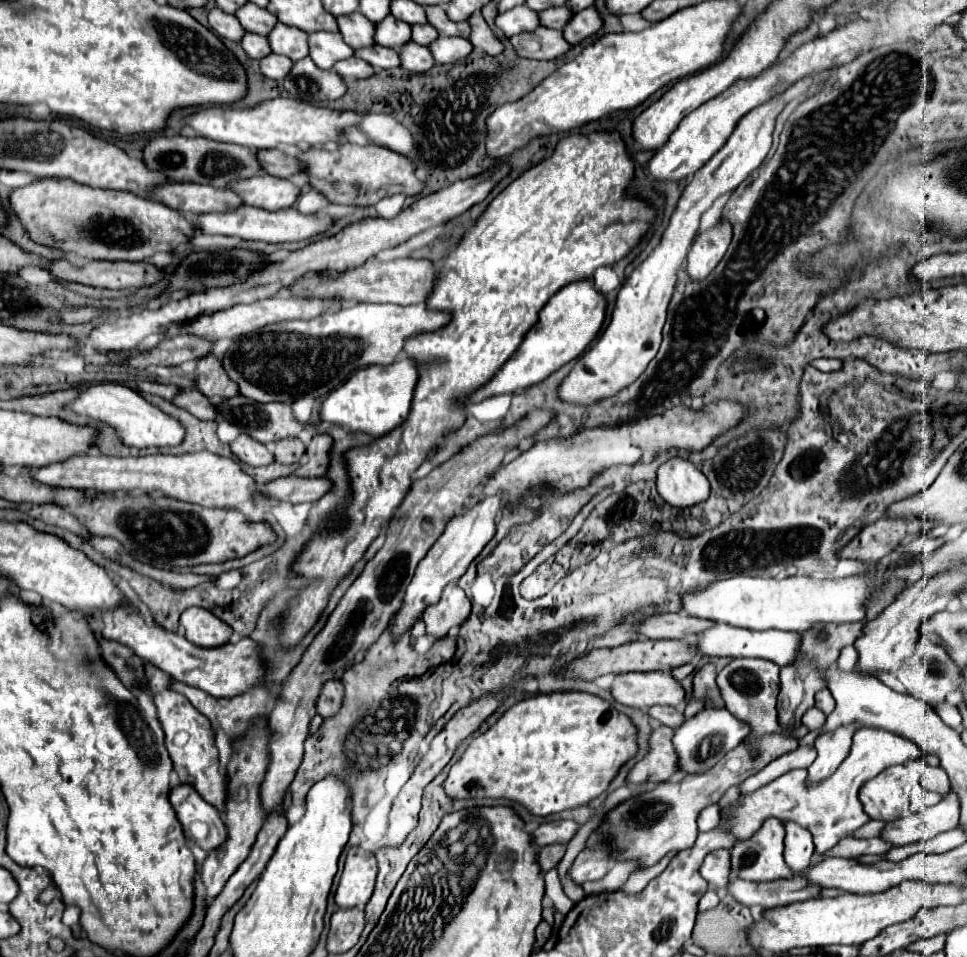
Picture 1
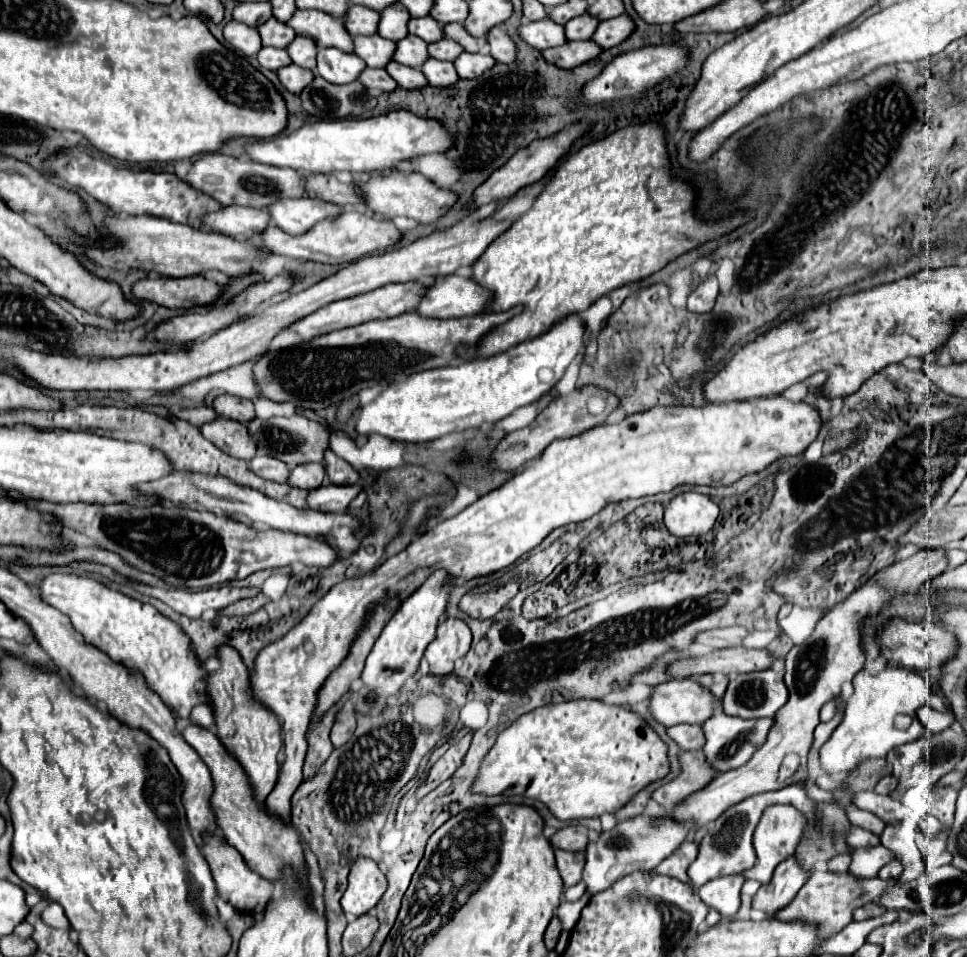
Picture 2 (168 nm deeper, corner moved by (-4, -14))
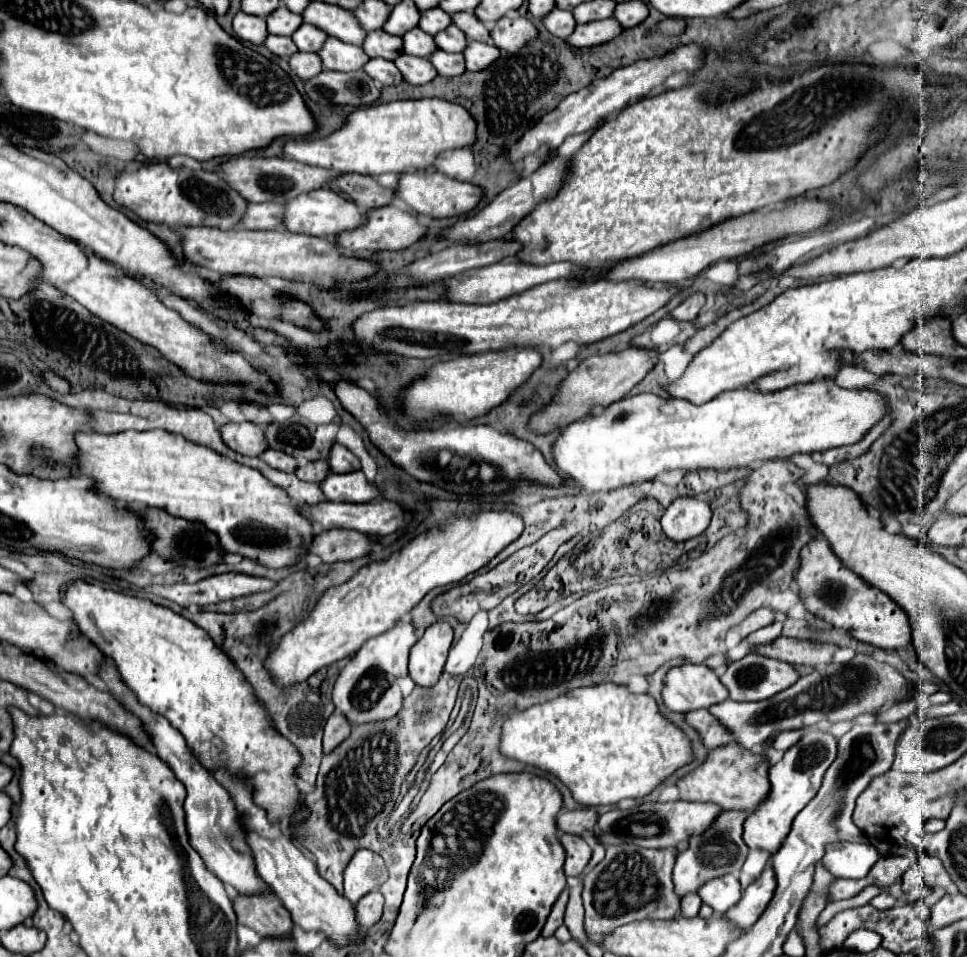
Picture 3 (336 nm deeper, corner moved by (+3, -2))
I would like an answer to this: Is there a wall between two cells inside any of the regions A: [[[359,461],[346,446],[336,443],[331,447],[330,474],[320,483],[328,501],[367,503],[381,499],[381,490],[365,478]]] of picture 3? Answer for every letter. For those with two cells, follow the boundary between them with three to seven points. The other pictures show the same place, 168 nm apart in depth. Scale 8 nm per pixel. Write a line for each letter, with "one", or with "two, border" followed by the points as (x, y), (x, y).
A: two, border (360, 470), (347, 473), (330, 472)

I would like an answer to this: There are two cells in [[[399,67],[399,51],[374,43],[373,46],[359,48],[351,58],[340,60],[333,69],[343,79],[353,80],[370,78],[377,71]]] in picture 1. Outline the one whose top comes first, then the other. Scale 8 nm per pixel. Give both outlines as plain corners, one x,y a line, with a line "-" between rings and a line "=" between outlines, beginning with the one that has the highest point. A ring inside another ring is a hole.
376,43
373,46
359,48
355,51
355,55
373,66
376,72
401,67
399,51
394,48
379,46
=
356,55
347,60
340,60
333,69
345,80
370,78
376,73
373,66
356,57

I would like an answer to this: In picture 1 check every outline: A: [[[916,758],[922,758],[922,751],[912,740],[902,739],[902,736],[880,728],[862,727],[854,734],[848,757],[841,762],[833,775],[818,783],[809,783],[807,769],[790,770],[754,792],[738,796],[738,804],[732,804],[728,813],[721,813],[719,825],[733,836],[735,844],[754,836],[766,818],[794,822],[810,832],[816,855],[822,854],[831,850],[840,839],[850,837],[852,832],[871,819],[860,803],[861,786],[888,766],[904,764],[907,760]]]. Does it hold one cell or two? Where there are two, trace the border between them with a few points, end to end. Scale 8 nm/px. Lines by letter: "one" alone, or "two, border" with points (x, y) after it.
A: one

